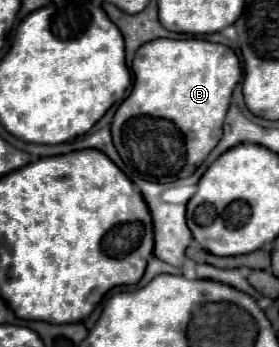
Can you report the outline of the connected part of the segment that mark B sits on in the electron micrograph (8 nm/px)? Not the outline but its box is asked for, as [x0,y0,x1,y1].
[112,38,242,182]

